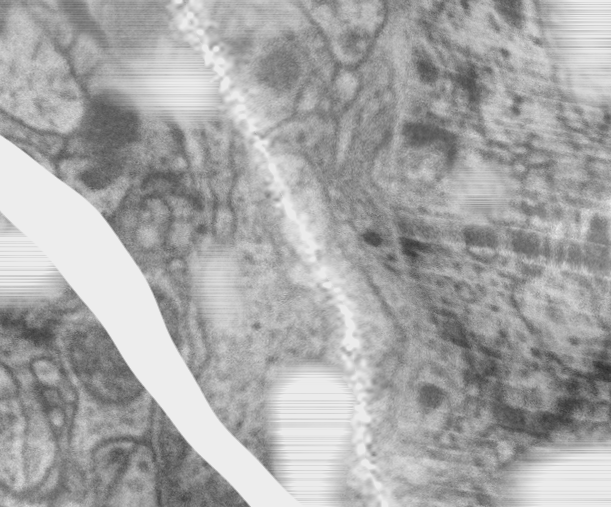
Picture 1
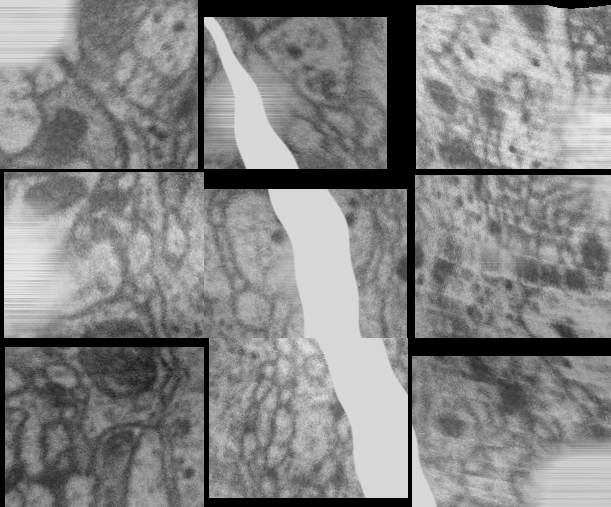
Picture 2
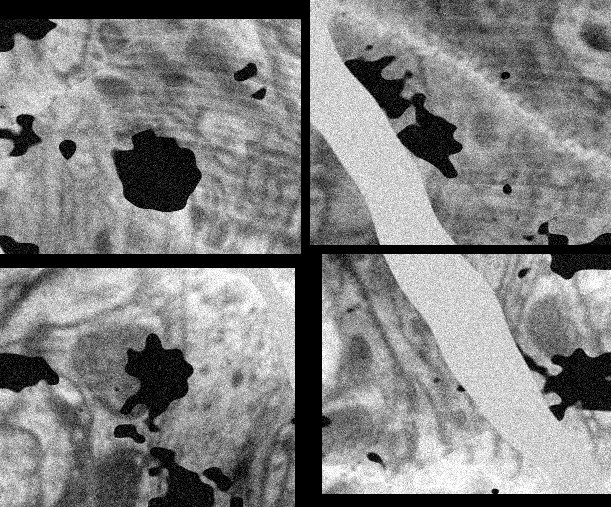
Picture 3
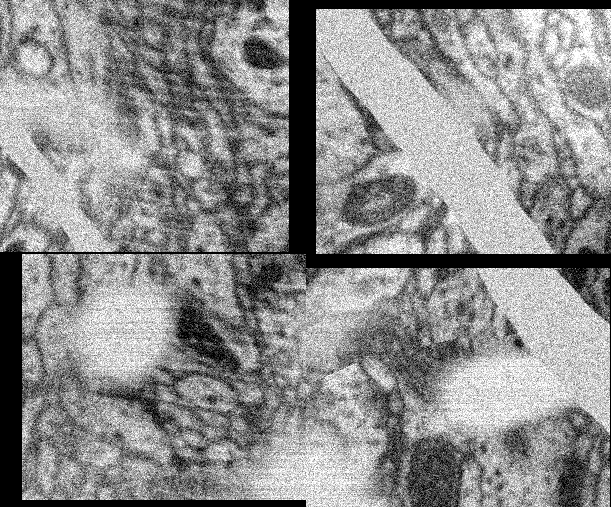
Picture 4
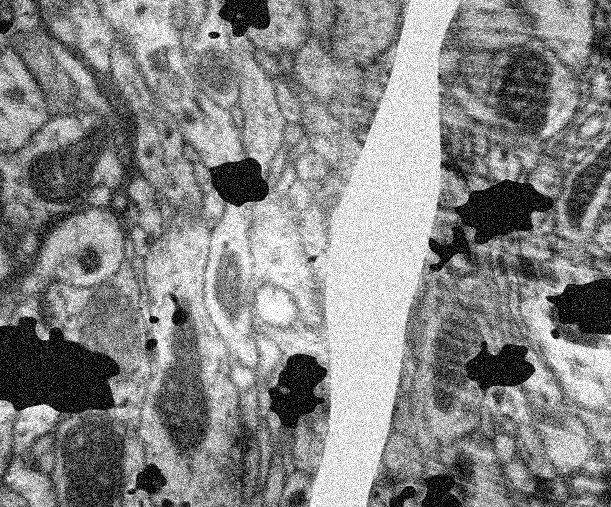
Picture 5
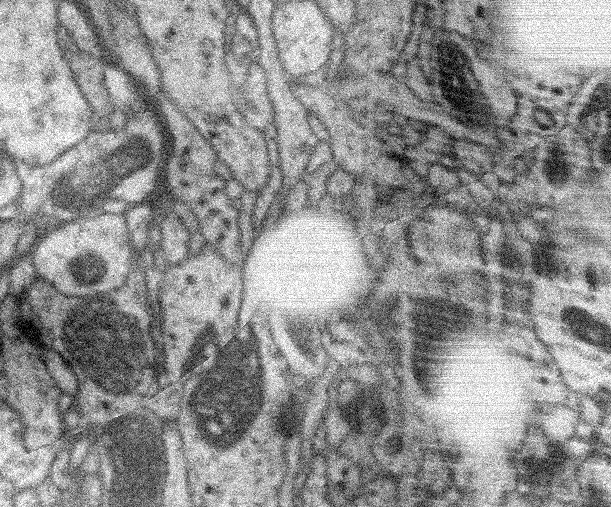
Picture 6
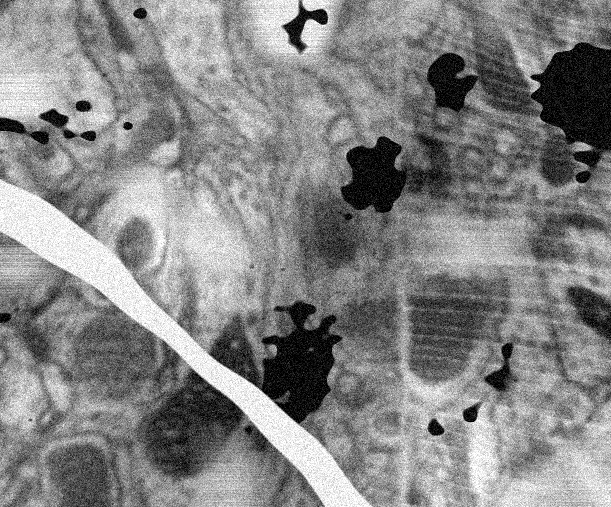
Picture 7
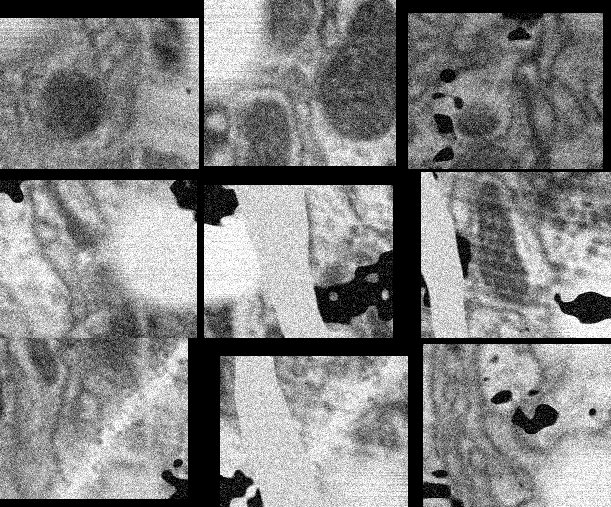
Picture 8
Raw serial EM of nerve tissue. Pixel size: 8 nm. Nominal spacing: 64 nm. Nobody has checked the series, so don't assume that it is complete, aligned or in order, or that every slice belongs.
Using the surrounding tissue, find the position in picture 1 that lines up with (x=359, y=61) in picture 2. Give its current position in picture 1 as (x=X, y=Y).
(x=389, y=17)

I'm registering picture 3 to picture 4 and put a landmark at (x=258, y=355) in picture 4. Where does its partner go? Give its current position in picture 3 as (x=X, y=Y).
(x=277, y=96)

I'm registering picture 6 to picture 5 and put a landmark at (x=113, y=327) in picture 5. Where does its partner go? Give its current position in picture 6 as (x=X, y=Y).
(x=109, y=342)

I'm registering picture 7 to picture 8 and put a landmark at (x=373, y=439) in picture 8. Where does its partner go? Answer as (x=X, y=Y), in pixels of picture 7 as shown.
(x=554, y=254)

